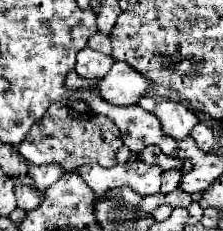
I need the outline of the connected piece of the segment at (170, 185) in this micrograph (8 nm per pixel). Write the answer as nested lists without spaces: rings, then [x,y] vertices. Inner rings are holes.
[[[163,171],[163,177],[161,177],[163,181],[161,181],[161,193],[163,195],[169,195],[169,193],[173,193],[175,189],[177,189],[177,183],[179,183],[179,179],[181,179],[181,173],[179,171]]]

